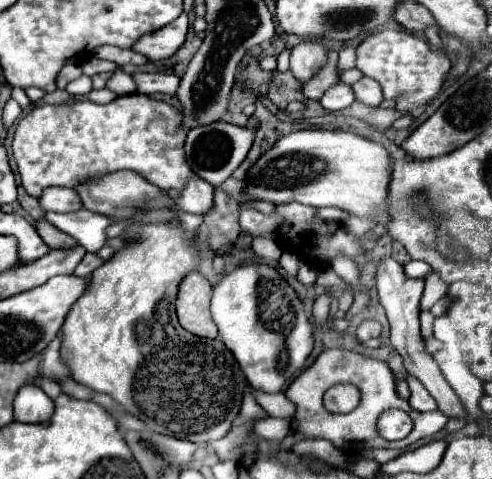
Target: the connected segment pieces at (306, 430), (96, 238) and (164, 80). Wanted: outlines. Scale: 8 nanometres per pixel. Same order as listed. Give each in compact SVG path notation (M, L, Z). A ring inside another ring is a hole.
M344 349L322 351L318 355L318 359L302 375L298 375L290 383L290 387L284 391L284 395L296 405L294 419L298 421L298 433L304 439L326 439L334 447L338 447L340 451L346 451L346 453L352 453L352 455L360 453L362 443L364 443L364 449L402 449L410 443L414 443L420 437L428 437L428 435L434 435L434 433L442 431L448 423L448 417L442 411L418 413L408 405L408 401L400 399L398 393L396 393L394 375L384 361L370 359L370 357L364 357L364 355L358 355L358 353L352 353L352 351L344 351ZM338 383L350 383L350 385L358 387L358 391L360 391L360 403L352 413L336 415L336 413L330 413L330 411L324 409L322 395ZM392 407L404 409L412 417L414 429L410 431L410 435L406 439L390 443L390 441L386 441L378 435L376 421L378 421L378 415L382 411L392 409Z
M80 209L76 213L46 213L46 221L52 223L62 233L74 237L86 251L98 251L106 245L106 227L112 225L110 219L98 213Z
M134 73L134 83L136 83L136 93L144 95L154 95L154 93L176 93L178 77L168 75L168 73Z

